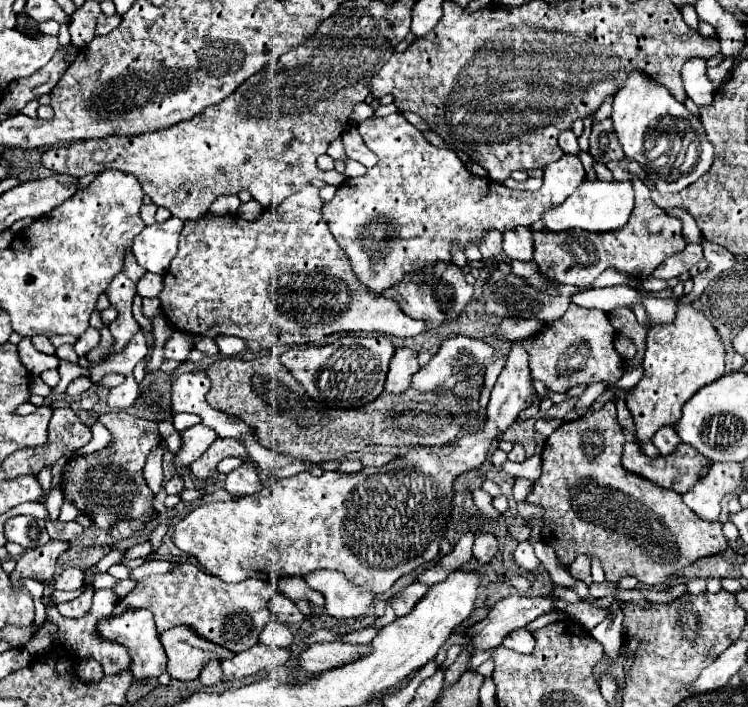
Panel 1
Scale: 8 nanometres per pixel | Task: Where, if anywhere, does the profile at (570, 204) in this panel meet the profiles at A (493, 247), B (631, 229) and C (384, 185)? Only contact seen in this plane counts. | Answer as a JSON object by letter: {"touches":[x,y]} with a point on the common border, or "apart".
{"A":"apart","B":{"touches":[601,232]},"C":{"touches":[564,200]}}

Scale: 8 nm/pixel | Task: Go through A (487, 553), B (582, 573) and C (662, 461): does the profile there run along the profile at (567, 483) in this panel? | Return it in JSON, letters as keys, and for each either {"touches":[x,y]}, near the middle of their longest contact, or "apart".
{"A":"apart","B":{"touches":[578,556]},"C":{"touches":[644,477]}}

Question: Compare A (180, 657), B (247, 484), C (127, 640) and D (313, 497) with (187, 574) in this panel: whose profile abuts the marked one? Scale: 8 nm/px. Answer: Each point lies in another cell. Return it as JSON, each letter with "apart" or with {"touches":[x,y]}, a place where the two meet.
{"A":{"touches":[199,635]},"B":"apart","C":{"touches":[141,608]},"D":{"touches":[237,581]}}

